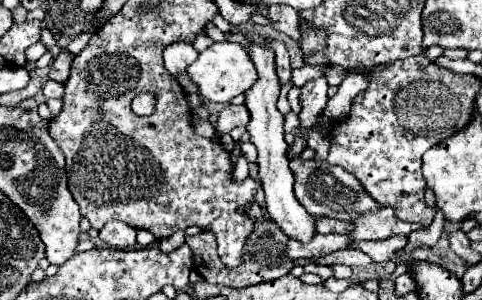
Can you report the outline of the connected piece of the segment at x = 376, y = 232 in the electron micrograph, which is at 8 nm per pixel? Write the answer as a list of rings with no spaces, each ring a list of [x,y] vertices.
[[[380,208],[378,212],[366,212],[366,216],[358,216],[352,222],[350,238],[356,240],[382,240],[396,234],[410,234],[412,230],[420,230],[420,224],[408,224],[394,216],[394,208]]]

